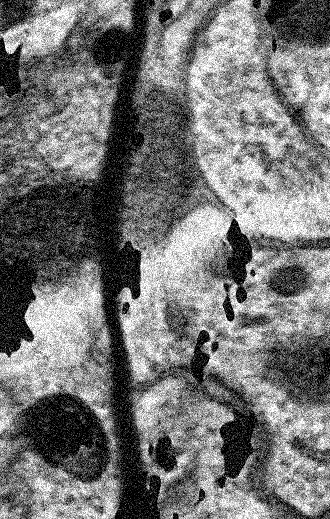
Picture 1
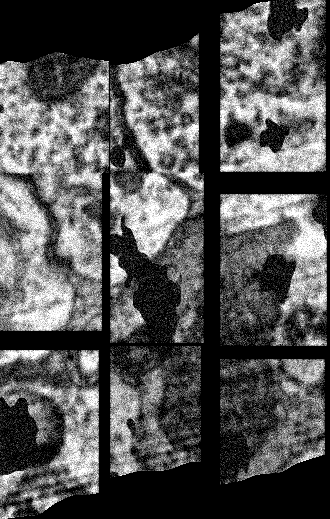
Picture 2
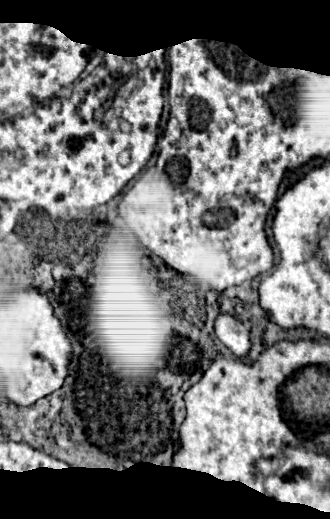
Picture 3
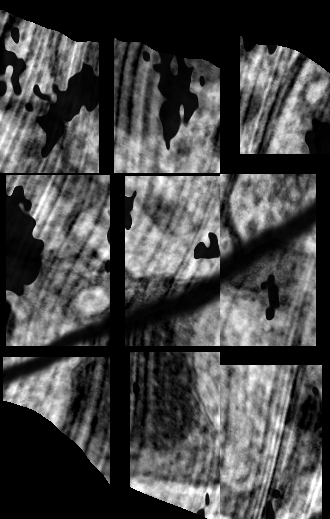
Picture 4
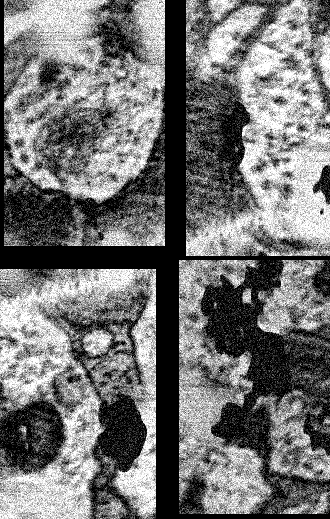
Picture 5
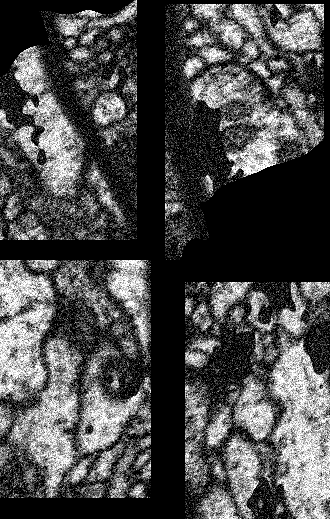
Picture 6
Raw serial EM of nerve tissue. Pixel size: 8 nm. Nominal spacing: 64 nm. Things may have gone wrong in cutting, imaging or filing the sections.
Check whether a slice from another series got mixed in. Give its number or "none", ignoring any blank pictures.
6

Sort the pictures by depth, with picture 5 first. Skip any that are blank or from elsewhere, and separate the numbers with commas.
5, 4, 1, 3, 2

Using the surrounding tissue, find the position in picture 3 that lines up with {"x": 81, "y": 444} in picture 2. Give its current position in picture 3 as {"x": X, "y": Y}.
{"x": 262, "y": 428}

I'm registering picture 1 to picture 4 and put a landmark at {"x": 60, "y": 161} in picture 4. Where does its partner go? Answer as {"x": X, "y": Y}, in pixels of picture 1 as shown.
{"x": 208, "y": 402}

